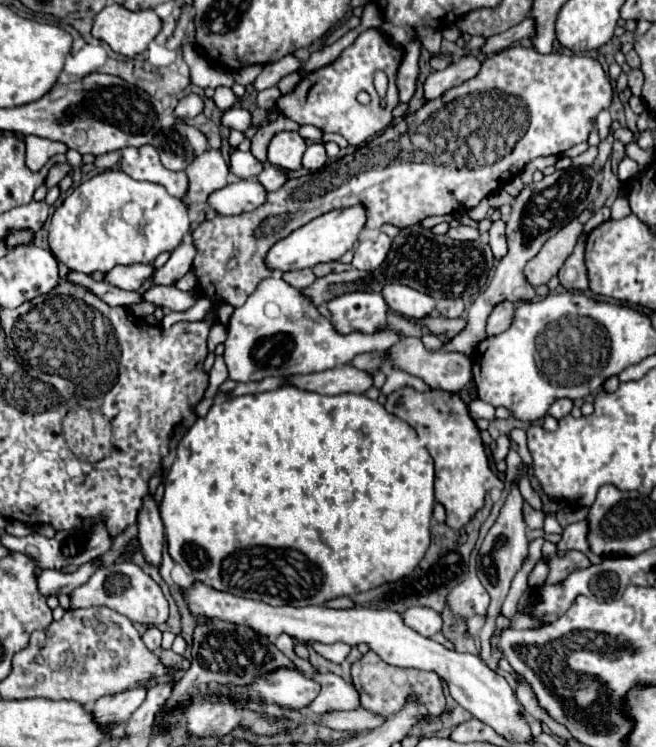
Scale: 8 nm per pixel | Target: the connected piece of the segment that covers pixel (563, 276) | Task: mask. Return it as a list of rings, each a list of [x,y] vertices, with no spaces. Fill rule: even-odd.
[[[583,232],[575,244],[575,250],[571,256],[565,260],[565,264],[559,270],[559,282],[565,290],[569,292],[583,292],[587,290],[587,274],[585,274],[585,262],[583,262],[583,250],[585,250],[585,238],[587,234]]]

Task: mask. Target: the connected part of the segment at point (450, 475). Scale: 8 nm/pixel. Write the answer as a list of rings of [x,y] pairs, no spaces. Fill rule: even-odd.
[[[405,386],[387,396],[385,410],[407,422],[423,440],[427,452],[435,460],[435,500],[445,506],[445,524],[453,530],[461,530],[483,508],[485,494],[493,488],[503,488],[503,482],[489,468],[481,432],[475,426],[467,404],[459,394],[437,390],[417,392],[415,388]],[[399,398],[405,402],[401,408],[395,406]]]

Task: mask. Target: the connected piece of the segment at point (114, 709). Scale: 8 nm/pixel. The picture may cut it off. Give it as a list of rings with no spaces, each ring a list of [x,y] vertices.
[[[135,688],[113,696],[99,698],[89,712],[93,712],[93,720],[101,724],[101,728],[109,728],[109,724],[125,724],[125,720],[141,706],[147,690]]]

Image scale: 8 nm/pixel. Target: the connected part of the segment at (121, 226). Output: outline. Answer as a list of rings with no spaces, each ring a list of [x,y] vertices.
[[[121,170],[101,172],[83,184],[79,184],[71,196],[55,210],[49,224],[49,246],[51,252],[75,272],[109,272],[117,264],[135,264],[135,262],[153,262],[161,252],[175,250],[183,236],[189,232],[189,216],[183,208],[183,202],[175,196],[169,196],[167,190],[153,182],[139,182],[127,176]]]

